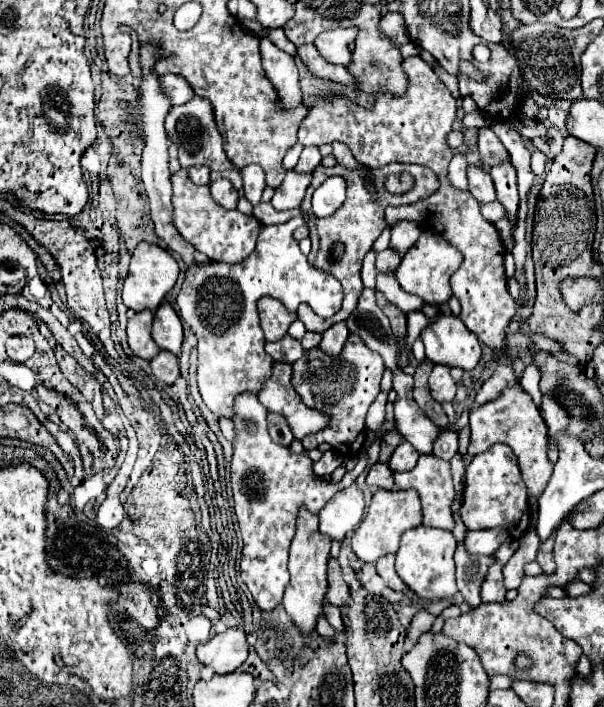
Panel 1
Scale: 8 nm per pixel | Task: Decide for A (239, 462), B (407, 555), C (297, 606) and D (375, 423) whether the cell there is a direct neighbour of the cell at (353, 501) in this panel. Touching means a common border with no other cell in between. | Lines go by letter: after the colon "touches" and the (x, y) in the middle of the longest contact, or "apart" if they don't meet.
A: touches (334, 494)
B: apart
C: touches (320, 529)
D: apart

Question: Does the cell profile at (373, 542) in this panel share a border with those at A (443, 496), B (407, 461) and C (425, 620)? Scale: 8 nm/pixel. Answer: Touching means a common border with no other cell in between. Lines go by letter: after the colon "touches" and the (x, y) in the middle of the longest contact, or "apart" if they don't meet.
A: touches (419, 499)
B: apart
C: apart

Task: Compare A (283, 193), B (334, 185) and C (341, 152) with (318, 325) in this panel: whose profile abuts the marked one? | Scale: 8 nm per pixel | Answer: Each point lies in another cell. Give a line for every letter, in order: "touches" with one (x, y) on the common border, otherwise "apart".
A: touches (307, 187)
B: touches (320, 185)
C: touches (348, 168)

